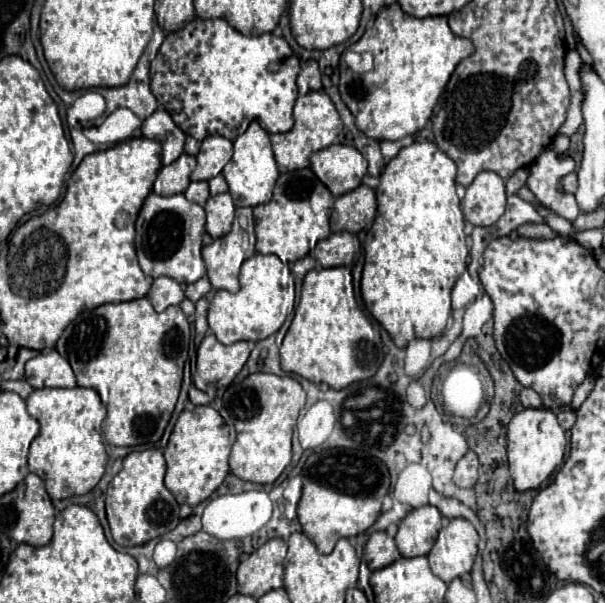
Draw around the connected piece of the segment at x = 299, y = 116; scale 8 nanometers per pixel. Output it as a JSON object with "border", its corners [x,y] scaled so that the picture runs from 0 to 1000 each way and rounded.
{"border":[[[511,153],[504,159],[494,159],[484,179],[488,209],[471,222],[448,222],[451,255],[461,275],[461,285],[484,285],[501,282],[511,275],[514,255],[521,255],[531,245],[540,245],[554,235],[564,209],[564,196],[547,169],[547,163],[537,153]]]}

